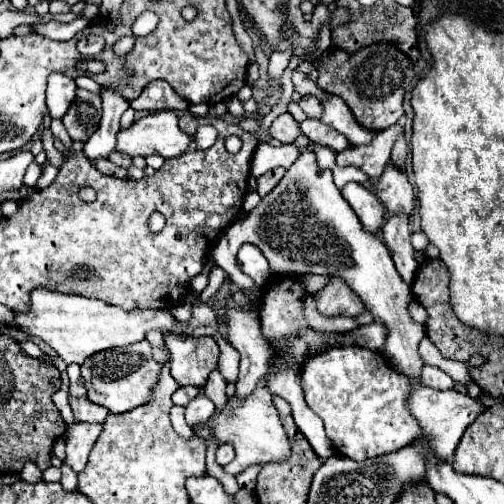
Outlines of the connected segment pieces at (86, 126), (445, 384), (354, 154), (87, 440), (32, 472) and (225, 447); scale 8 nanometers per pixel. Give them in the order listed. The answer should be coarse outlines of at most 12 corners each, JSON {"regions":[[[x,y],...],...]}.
{"regions":[[[76,90],[64,114],[72,140],[86,142],[102,116],[100,96]],[[424,366],[424,384],[454,390],[454,380],[436,366]],[[404,126],[378,132],[368,146],[338,152],[338,166],[378,178]],[[68,424],[64,462],[80,472],[100,424]],[[24,464],[20,478],[34,484],[42,480],[36,464]],[[222,444],[216,452],[218,464],[232,462],[232,444]]]}

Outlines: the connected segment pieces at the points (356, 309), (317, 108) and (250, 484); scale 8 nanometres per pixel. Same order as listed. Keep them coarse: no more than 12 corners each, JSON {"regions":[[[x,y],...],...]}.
{"regions":[[[336,276],[314,294],[324,316],[358,316],[362,300]],[[302,98],[298,104],[308,118],[320,118],[322,106],[316,98]],[[250,466],[238,476],[240,488],[254,490],[260,466]]]}

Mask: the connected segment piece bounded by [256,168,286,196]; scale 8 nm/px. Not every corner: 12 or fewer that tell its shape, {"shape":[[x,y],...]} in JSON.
{"shape":[[272,168],[258,178],[256,192],[266,196],[284,176],[284,168]]}

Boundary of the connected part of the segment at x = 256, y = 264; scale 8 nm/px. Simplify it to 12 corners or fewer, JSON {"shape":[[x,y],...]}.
{"shape":[[242,244],[238,264],[258,287],[270,278],[268,260],[254,244]]}

